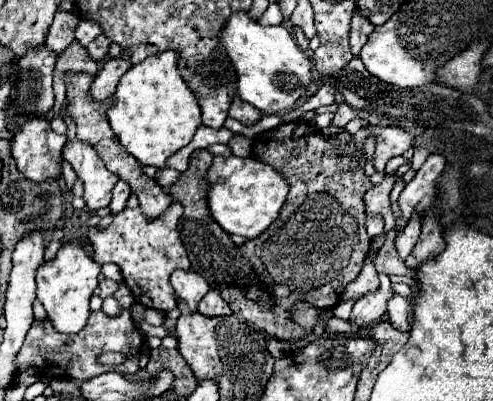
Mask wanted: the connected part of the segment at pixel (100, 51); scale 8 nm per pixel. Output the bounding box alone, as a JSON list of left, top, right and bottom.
[88,34,110,60]

